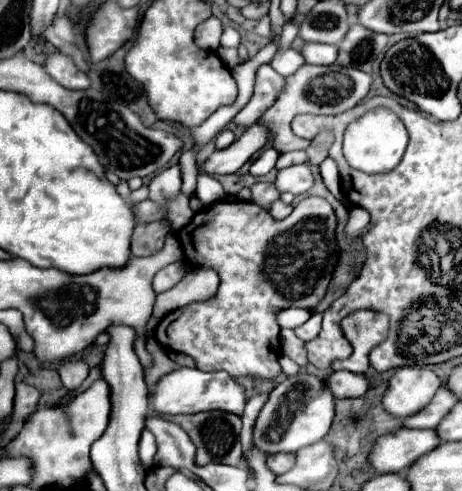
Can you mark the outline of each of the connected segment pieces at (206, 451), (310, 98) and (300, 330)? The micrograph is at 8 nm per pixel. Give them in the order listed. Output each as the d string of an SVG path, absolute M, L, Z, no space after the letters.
M208 411L208 413L194 413L194 415L164 415L162 419L178 423L196 445L196 459L200 465L208 463L224 463L224 465L240 465L242 461L242 447L240 447L240 429L242 421L238 415L222 413L222 411Z
M336 63L330 67L304 64L302 71L297 71L286 79L286 87L284 87L280 99L264 113L264 117L260 117L260 123L266 123L270 127L276 151L286 153L286 151L308 149L310 141L292 133L292 129L290 129L292 119L303 112L321 115L323 111L328 111L328 115L336 115L340 111L348 111L368 95L370 85L372 85L372 77L368 73L360 73L358 69L352 69L352 67L348 69L348 67L342 67Z
M312 313L312 317L302 327L296 327L294 333L302 341L310 341L310 339L314 339L320 333L320 323L322 323L322 313Z

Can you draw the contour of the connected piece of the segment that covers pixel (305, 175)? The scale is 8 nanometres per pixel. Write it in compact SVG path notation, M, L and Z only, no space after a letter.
M292 165L278 171L274 185L278 187L278 191L290 191L294 195L302 195L314 185L314 177L308 165Z

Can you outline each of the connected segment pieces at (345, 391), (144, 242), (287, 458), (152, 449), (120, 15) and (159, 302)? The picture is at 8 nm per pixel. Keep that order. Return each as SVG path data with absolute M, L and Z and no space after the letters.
M336 371L326 381L338 399L364 397L366 391L370 389L370 381L366 379L366 375L350 373L350 371Z
M136 223L136 229L134 229L134 235L132 235L132 253L136 257L148 257L156 251L160 251L164 247L164 239L170 231L170 225L168 223L162 223L160 225L150 225L150 223Z
M272 453L268 457L268 467L276 473L282 475L286 471L290 471L296 463L296 453Z
M144 429L142 431L142 437L140 437L140 459L144 463L144 467L152 467L152 459L156 455L156 441L154 441L154 435Z
M108 1L100 7L86 31L92 63L108 59L126 41L136 37L138 11L138 5L124 9L116 1Z
M194 267L180 279L178 285L156 295L152 317L162 319L166 313L170 313L178 307L184 307L186 303L204 301L204 299L212 297L216 293L216 289L218 289L218 275L212 269Z

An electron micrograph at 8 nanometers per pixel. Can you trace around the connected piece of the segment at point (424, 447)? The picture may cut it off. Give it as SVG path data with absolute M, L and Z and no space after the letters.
M400 429L380 437L372 449L372 465L378 473L402 473L418 457L440 445L436 429Z

